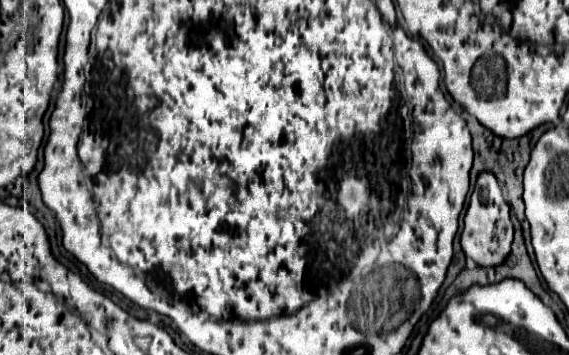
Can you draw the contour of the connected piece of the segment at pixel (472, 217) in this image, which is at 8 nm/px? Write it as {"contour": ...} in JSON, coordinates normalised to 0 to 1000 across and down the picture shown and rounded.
{"contour":[[[847,485],[837,507],[826,580],[815,614],[815,648],[812,648],[812,699],[826,732],[833,732],[840,749],[872,749],[882,744],[886,727],[896,710],[900,687],[900,625],[896,625],[896,580],[882,552],[882,535],[875,524],[872,496],[865,485]]]}

